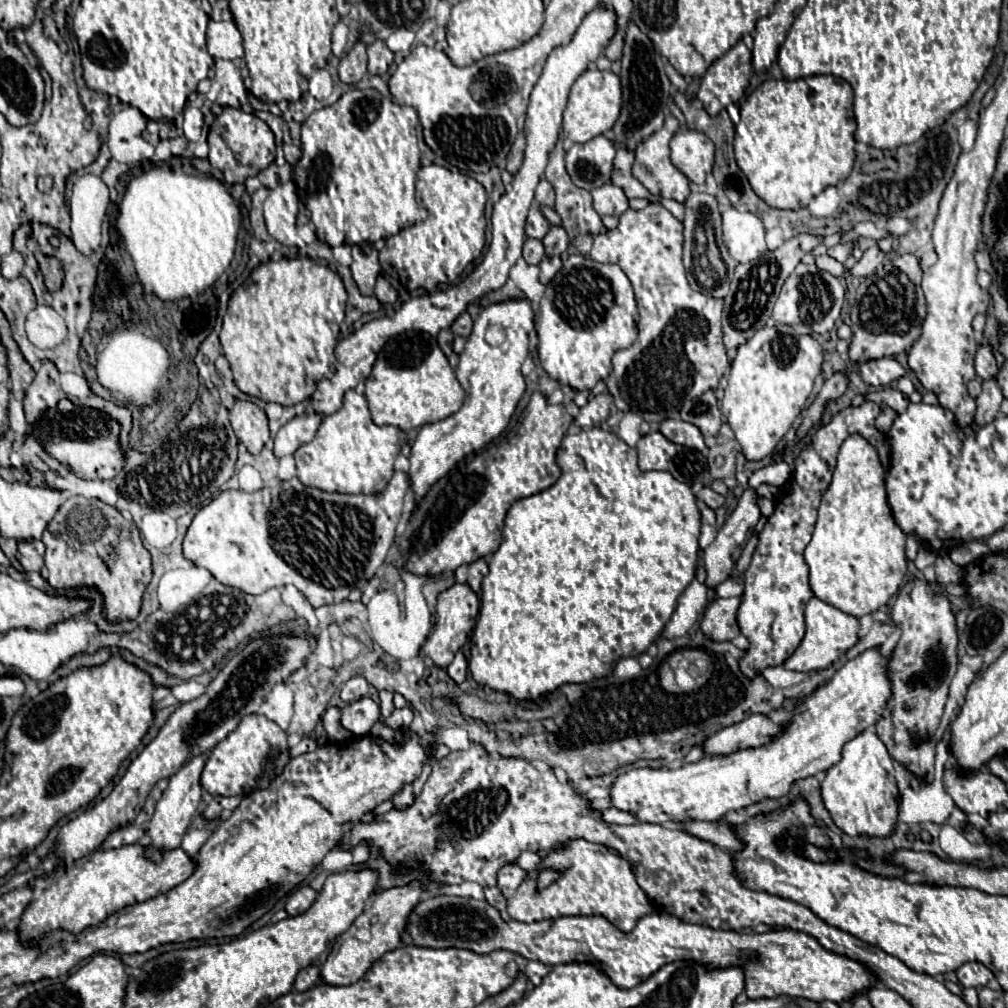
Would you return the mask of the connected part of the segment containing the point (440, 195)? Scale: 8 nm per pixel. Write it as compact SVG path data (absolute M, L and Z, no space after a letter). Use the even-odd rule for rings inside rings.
M435 164L419 170L415 190L419 206L427 210L427 218L387 238L385 248L379 252L379 261L383 271L395 269L407 290L425 288L427 292L435 292L455 284L461 272L481 256L487 226L483 216L487 194L477 180Z

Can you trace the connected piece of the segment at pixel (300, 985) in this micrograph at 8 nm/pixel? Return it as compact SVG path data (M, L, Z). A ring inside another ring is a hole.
M307 966L303 968L297 978L295 978L295 990L305 992L309 988L313 988L319 982L319 966Z

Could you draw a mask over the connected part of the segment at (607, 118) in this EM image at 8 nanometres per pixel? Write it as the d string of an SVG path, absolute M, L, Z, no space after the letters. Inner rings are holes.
M587 70L579 80L575 80L567 108L563 112L563 132L571 142L587 142L607 130L613 128L619 118L619 108L623 104L621 98L621 82L613 70Z

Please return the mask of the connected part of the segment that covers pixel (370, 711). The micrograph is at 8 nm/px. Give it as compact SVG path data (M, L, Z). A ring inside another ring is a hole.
M361 698L357 702L351 702L347 704L343 710L341 710L341 726L347 728L351 734L355 736L365 736L369 734L371 726L381 720L381 714L379 714L379 706L371 700L371 698Z

